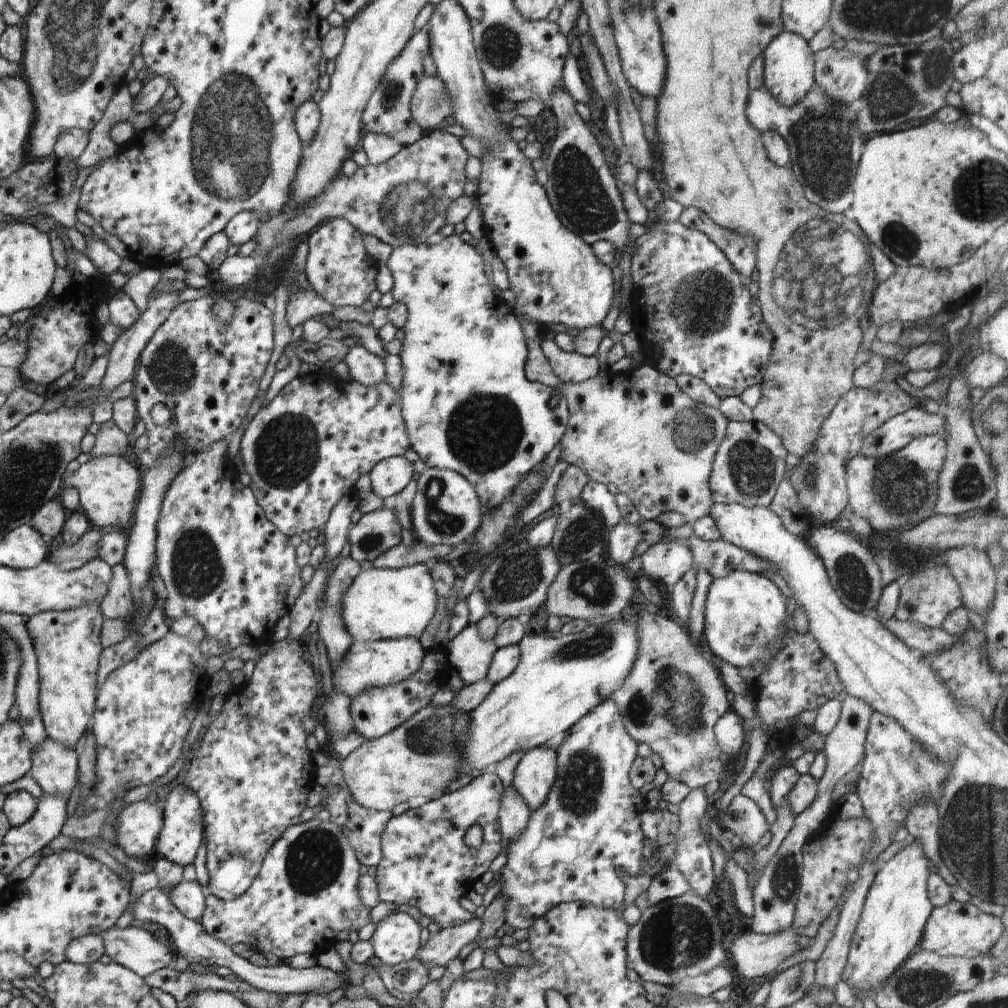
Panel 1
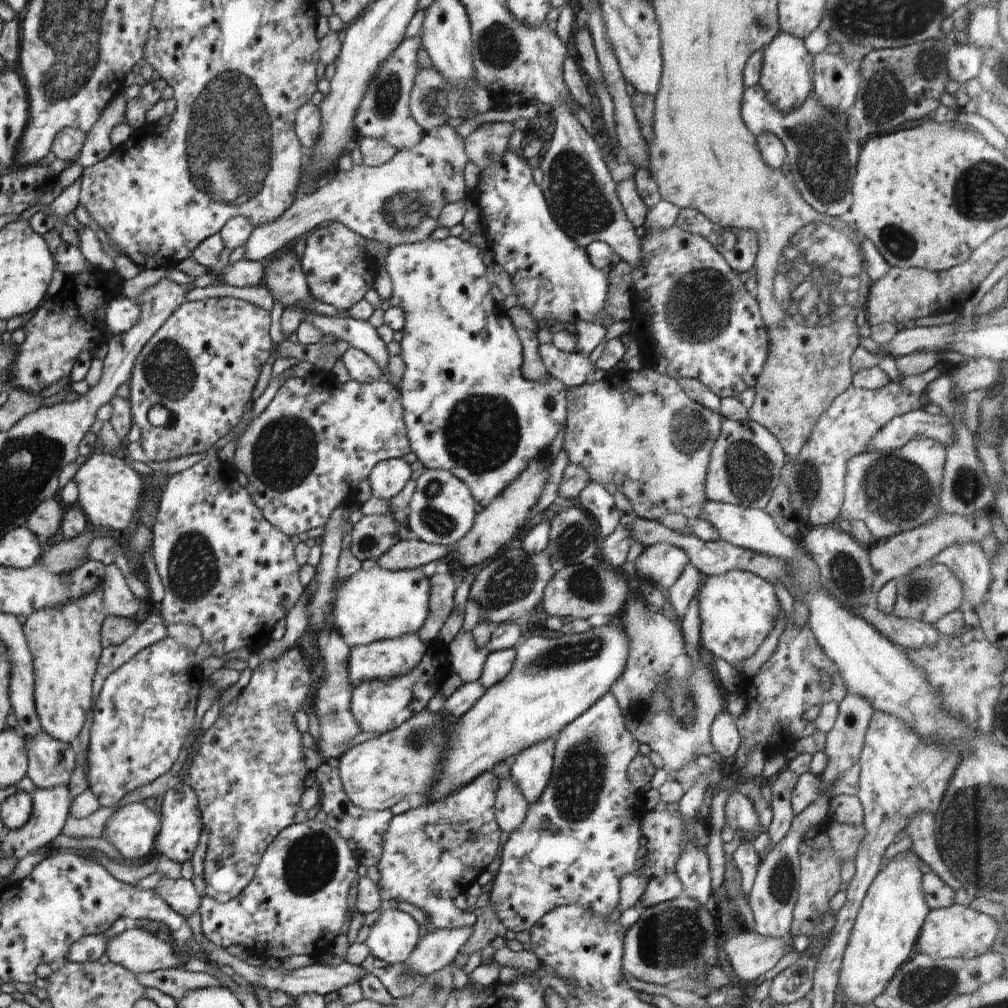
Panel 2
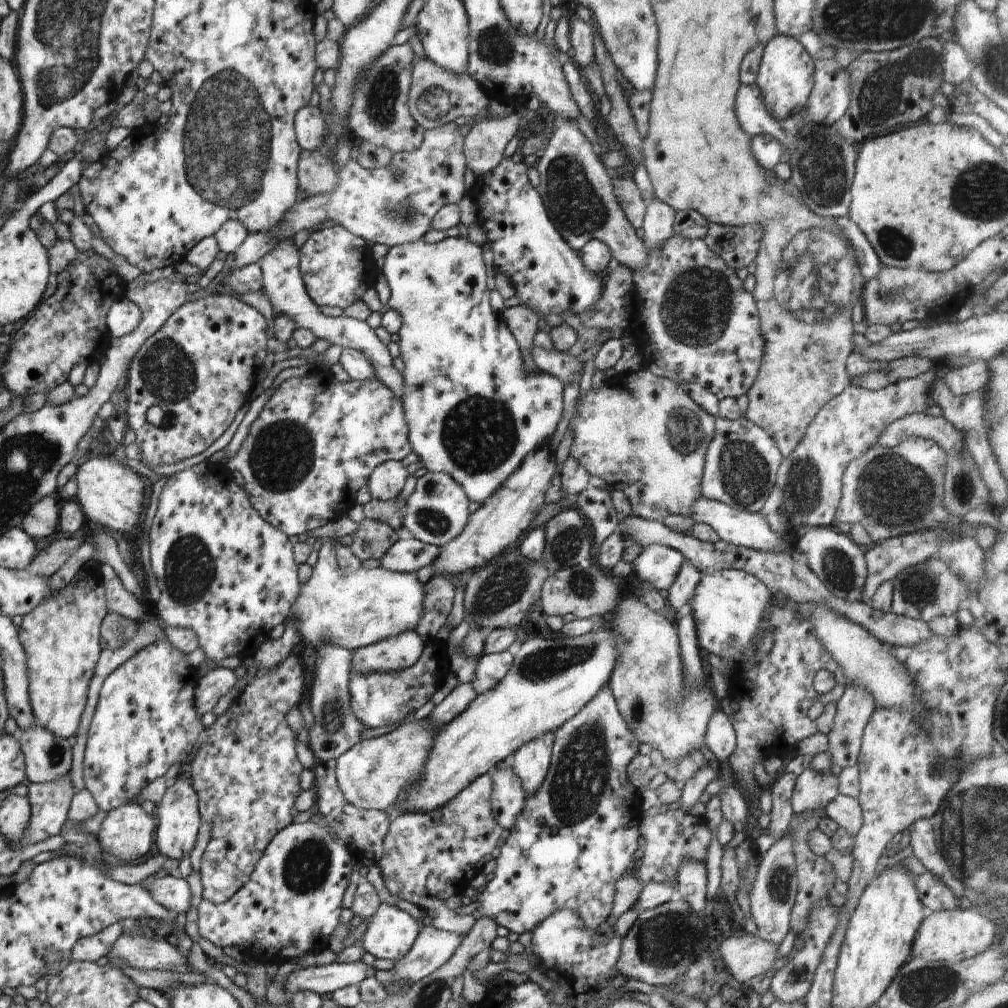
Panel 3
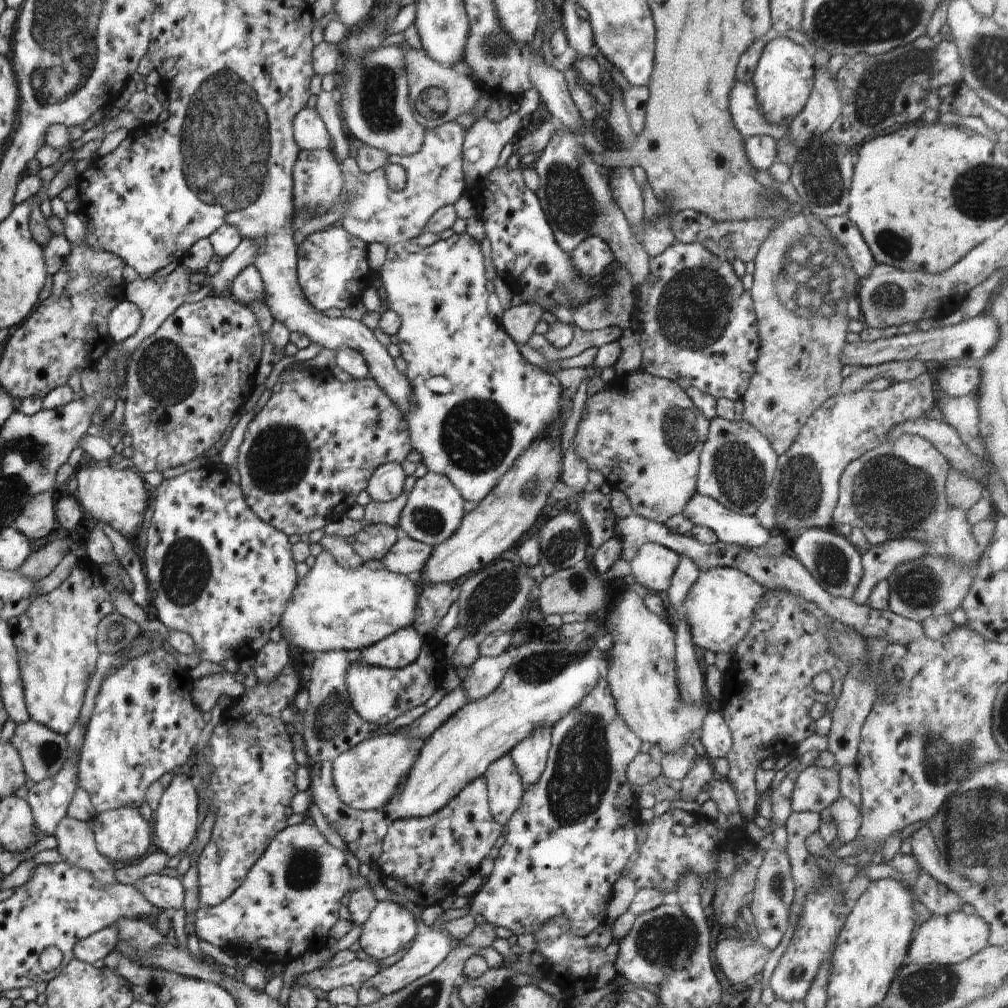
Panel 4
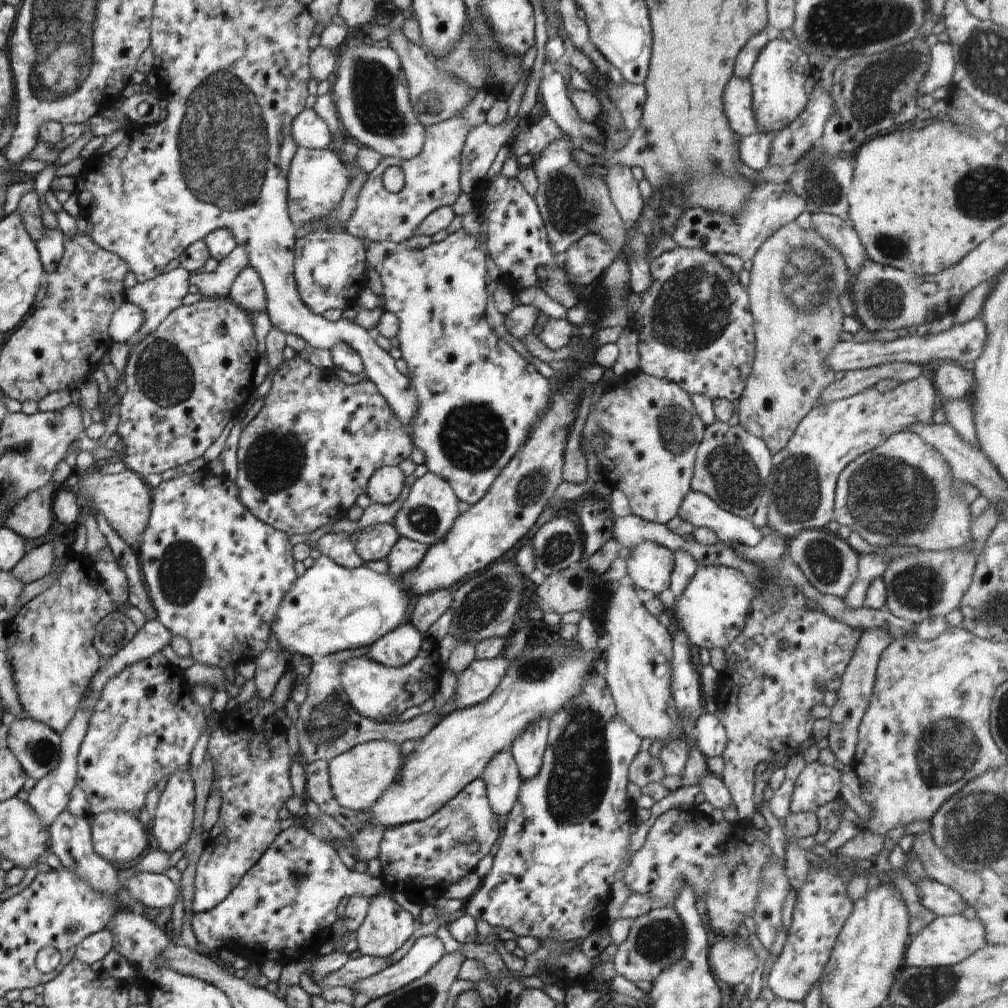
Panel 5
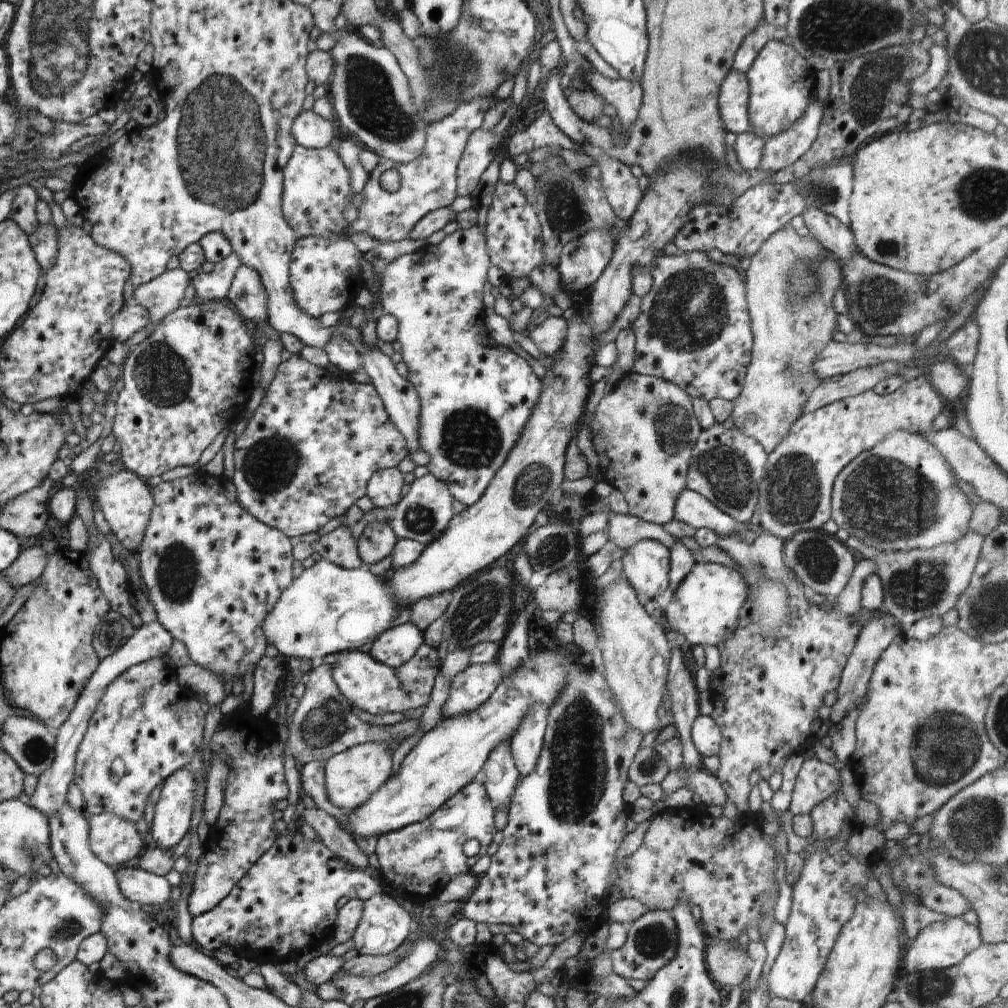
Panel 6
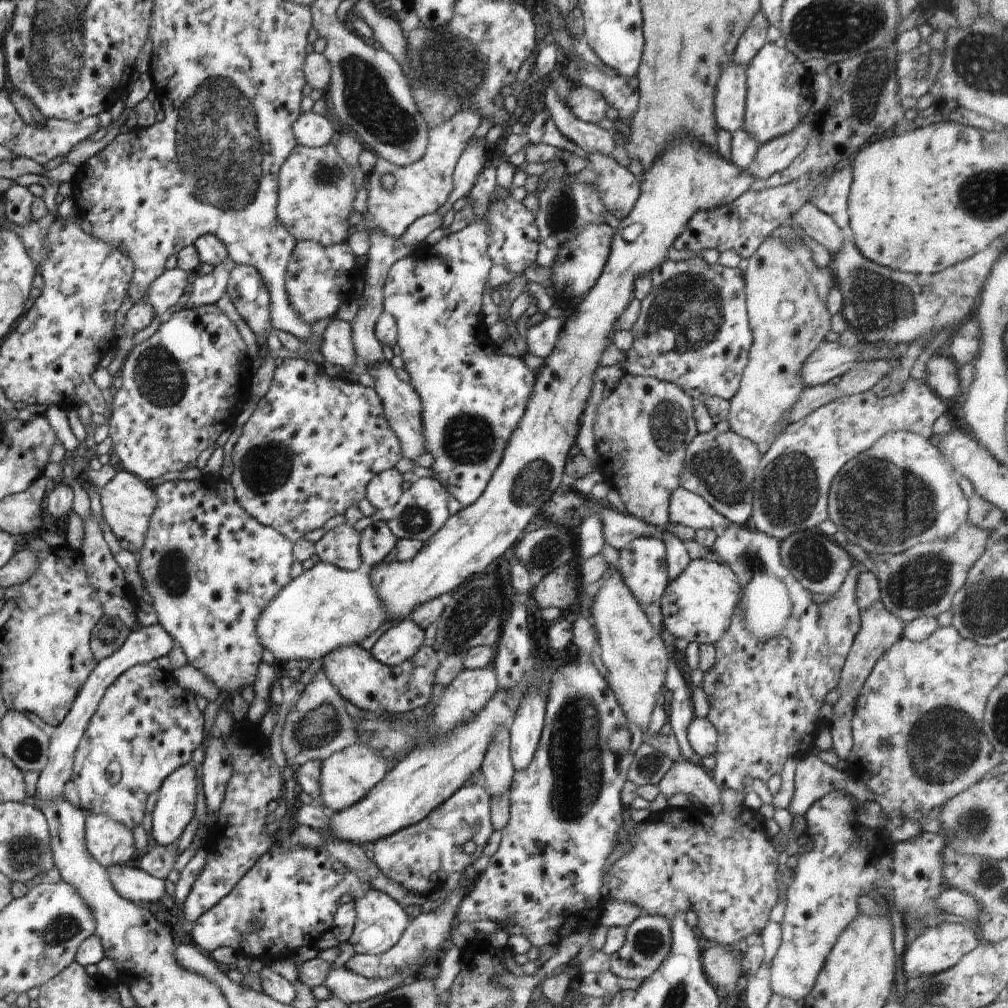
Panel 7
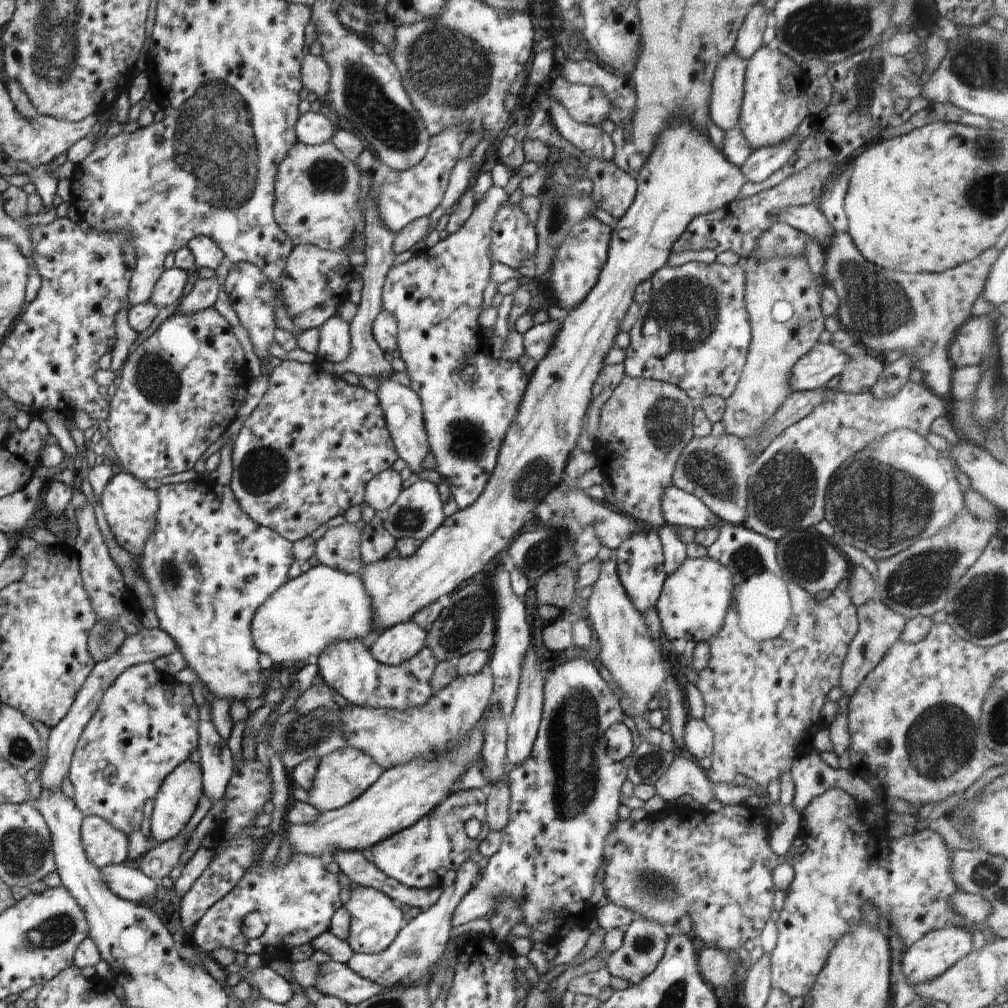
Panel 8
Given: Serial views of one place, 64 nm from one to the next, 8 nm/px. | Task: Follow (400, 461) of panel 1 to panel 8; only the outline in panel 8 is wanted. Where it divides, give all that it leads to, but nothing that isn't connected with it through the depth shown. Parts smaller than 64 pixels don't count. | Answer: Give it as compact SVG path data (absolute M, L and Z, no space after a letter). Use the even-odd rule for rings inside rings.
M393 469L384 470L367 484L363 502L376 512L391 508L403 492L401 485L402 480L398 472Z

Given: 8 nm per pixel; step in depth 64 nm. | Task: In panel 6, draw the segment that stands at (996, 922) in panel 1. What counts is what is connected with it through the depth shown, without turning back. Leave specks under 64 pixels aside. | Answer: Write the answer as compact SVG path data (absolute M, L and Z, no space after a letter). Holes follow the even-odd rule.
M948 917L944 921L929 924L920 930L908 946L904 958L901 960L902 972L938 971L960 964L962 959L982 944L979 928L966 923L962 917Z

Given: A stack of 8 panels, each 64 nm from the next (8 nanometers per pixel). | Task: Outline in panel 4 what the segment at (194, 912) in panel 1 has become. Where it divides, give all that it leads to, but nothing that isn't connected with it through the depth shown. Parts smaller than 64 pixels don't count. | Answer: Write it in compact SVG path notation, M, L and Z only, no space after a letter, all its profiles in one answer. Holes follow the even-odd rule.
M149 874L140 877L132 885L141 892L151 905L159 910L176 911L183 906L184 886L182 881L169 875Z

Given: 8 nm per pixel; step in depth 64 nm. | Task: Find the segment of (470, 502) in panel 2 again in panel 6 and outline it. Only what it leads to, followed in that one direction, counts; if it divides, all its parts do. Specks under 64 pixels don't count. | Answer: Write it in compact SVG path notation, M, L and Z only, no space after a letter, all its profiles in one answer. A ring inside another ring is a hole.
M430 473L426 474L411 483L410 490L395 506L394 516L388 523L398 539L410 539L427 546L443 534L450 519L453 518L453 500L445 482L438 480Z

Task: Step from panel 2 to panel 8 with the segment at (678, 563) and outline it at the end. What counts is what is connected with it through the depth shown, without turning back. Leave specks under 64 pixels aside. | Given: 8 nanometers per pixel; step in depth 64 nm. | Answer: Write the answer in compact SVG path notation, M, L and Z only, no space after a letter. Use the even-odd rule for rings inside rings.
M649 527L642 528L641 531L637 531L623 541L614 552L620 583L632 605L638 610L638 613L644 616L648 609L656 607L664 582L668 577L664 569L665 561L657 530Z

